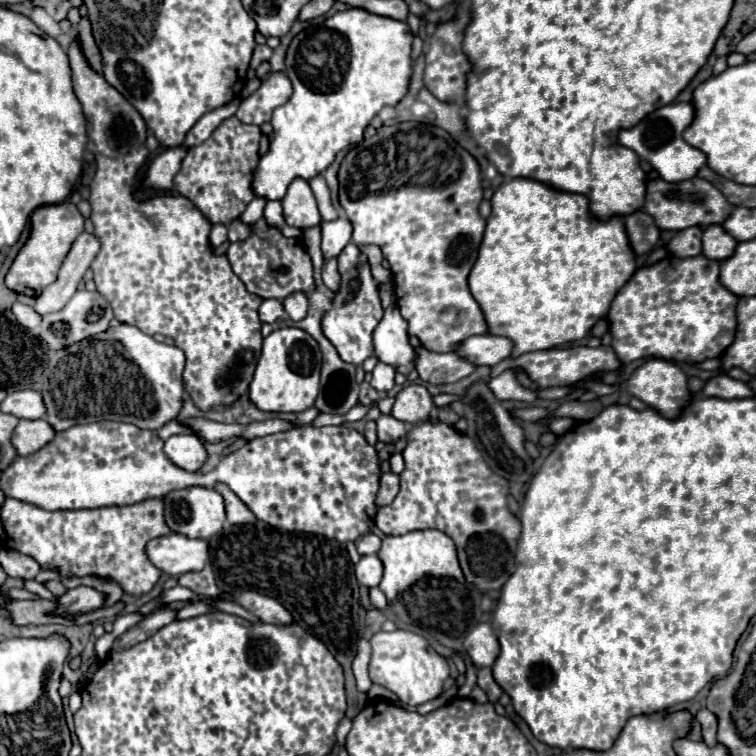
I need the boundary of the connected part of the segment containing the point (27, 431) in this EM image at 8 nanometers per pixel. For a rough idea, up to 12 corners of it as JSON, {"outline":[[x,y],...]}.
{"outline":[[20,420],[12,434],[18,456],[38,452],[54,438],[44,420]]}

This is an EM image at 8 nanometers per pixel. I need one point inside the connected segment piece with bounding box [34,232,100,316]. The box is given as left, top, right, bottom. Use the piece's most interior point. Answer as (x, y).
(84, 250)

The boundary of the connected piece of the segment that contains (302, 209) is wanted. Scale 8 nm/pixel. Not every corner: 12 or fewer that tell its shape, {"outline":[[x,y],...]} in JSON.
{"outline":[[296,178],[282,198],[288,226],[320,224],[316,198]]}

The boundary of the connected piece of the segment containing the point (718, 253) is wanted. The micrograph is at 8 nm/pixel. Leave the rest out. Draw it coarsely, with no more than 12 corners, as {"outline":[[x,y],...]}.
{"outline":[[712,224],[702,234],[702,254],[726,260],[738,242],[722,226]]}

